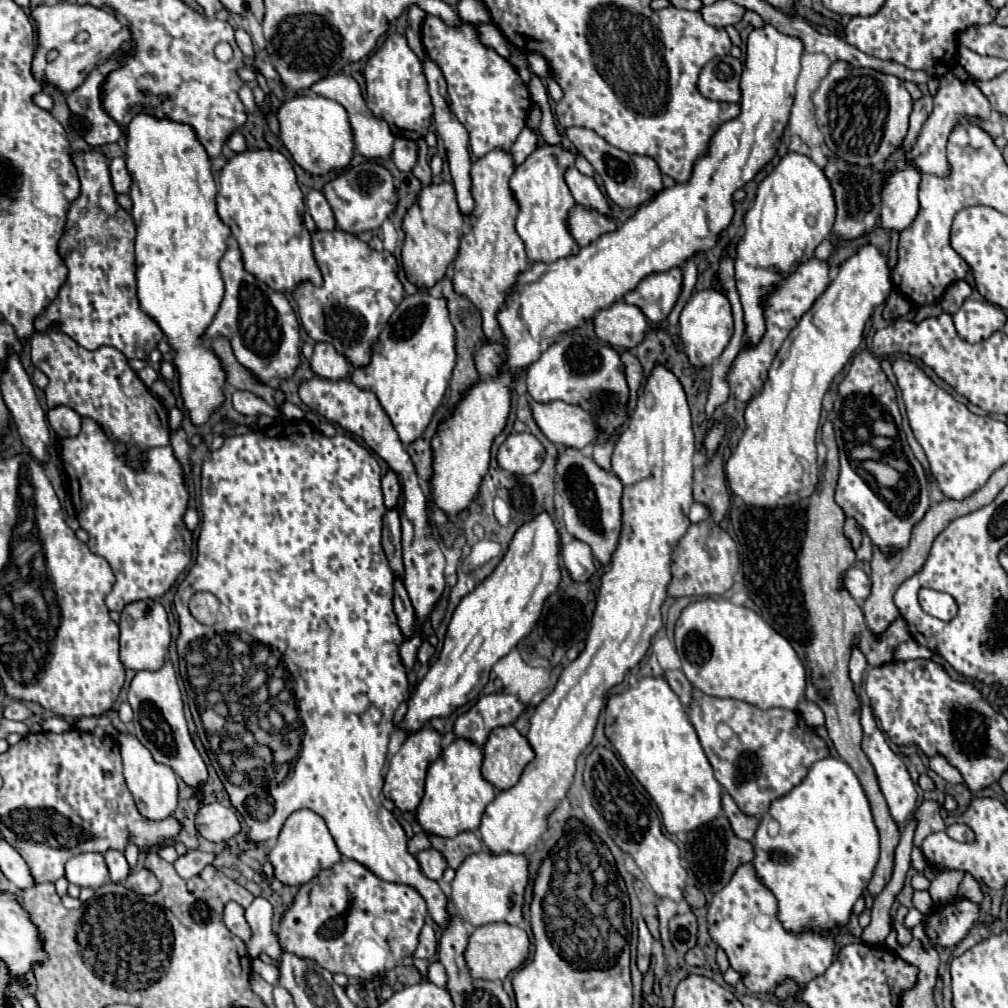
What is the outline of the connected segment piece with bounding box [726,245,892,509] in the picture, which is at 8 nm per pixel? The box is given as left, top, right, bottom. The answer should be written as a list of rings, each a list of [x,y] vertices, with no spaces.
[[[864,245],[854,257],[850,257],[838,271],[836,279],[828,289],[816,299],[812,309],[802,315],[800,323],[792,329],[788,339],[782,343],[770,371],[768,379],[758,395],[754,395],[746,407],[746,431],[740,437],[736,449],[726,463],[726,479],[734,495],[752,507],[776,509],[794,505],[800,501],[800,493],[806,493],[806,485],[817,485],[818,463],[816,463],[816,431],[820,425],[822,397],[830,389],[834,377],[850,361],[858,345],[862,343],[862,333],[866,321],[870,319],[874,305],[886,301],[892,289],[890,269],[886,265],[886,255],[872,245]]]

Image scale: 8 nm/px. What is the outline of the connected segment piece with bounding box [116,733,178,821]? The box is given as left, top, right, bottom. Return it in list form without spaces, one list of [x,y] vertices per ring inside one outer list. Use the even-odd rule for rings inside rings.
[[[118,733],[116,737],[120,751],[122,751],[122,761],[124,761],[124,779],[134,795],[138,811],[148,817],[148,819],[166,819],[176,811],[178,805],[178,791],[176,791],[176,773],[170,767],[164,767],[162,763],[156,763],[152,759],[152,753],[136,739],[134,733]]]

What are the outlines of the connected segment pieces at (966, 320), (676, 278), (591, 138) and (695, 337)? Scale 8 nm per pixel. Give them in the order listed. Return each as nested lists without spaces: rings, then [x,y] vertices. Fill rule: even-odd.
[[[964,301],[964,305],[954,313],[954,327],[962,341],[982,343],[992,333],[1000,331],[1006,323],[1006,315],[988,301]]]
[[[670,269],[664,273],[648,275],[640,285],[624,295],[624,301],[636,305],[650,323],[660,325],[672,311],[682,289],[682,271]]]
[[[560,127],[562,135],[566,139],[570,139],[574,143],[574,147],[578,149],[578,153],[582,153],[592,167],[596,169],[596,173],[602,177],[604,187],[608,197],[624,207],[624,209],[634,209],[646,201],[650,201],[656,193],[660,193],[662,187],[662,175],[660,169],[656,165],[656,161],[652,157],[644,157],[644,155],[630,155],[626,151],[620,151],[618,147],[612,147],[610,143],[606,143],[600,135],[596,135],[590,129],[582,129],[582,127]]]
[[[714,287],[696,291],[692,299],[686,303],[684,311],[680,313],[678,325],[680,325],[680,339],[690,363],[696,367],[710,367],[712,361],[722,355],[734,333],[734,319],[728,297]]]

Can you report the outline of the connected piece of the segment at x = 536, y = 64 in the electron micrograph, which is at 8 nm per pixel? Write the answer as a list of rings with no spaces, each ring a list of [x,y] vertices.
[[[536,51],[528,53],[528,63],[532,67],[532,71],[538,75],[538,77],[546,77],[548,75],[548,59],[544,59],[544,55],[536,55]]]

